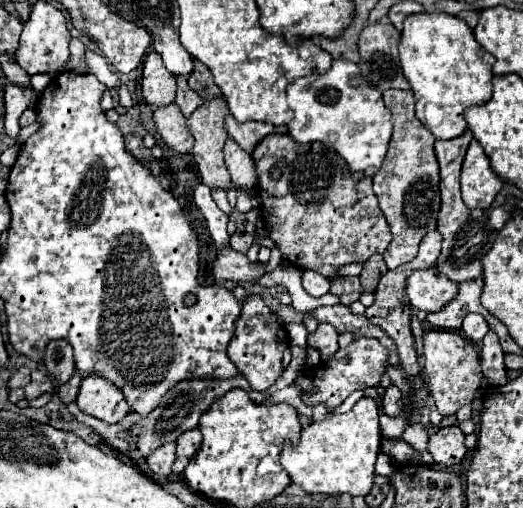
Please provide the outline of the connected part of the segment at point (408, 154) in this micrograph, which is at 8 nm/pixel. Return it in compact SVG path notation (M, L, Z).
M386 90L382 92L382 100L392 112L394 132L386 162L374 176L374 194L378 196L380 210L392 232L392 242L382 256L388 268L398 268L416 256L422 236L428 230L436 230L440 212L440 168L434 154L436 138L422 126L422 122L418 122L412 90Z

